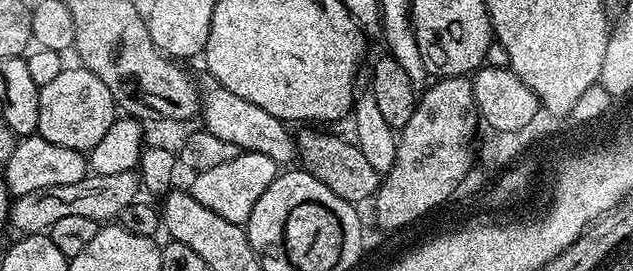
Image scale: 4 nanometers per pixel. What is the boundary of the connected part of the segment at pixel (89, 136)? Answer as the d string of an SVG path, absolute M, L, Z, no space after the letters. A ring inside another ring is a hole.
M78 66L79 68L64 67L61 74L57 74L57 78L53 78L53 82L49 82L49 86L39 89L39 130L38 135L41 137L42 143L52 144L53 146L65 146L69 150L77 150L78 152L88 154L93 151L94 147L101 142L101 138L108 133L109 128L113 126L117 119L117 105L115 95L109 90L109 86L105 86L105 82L97 74L93 74L86 66Z

